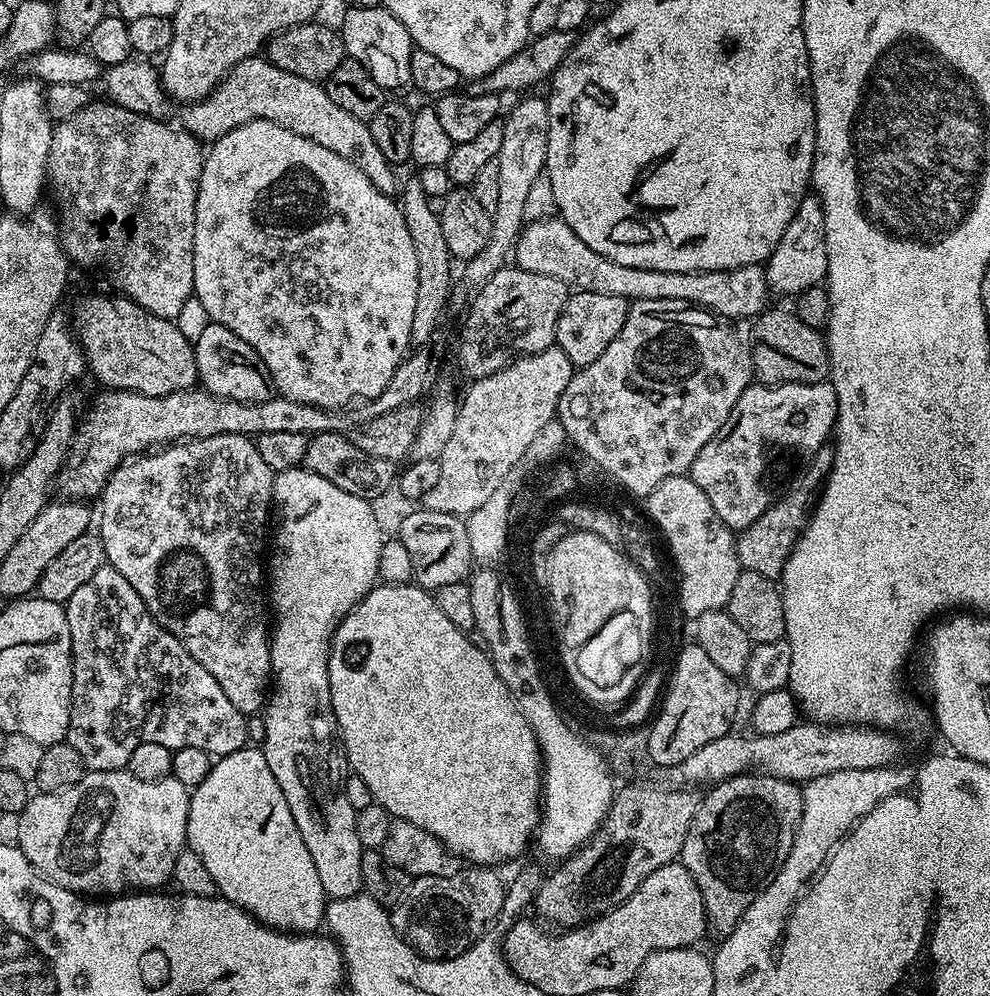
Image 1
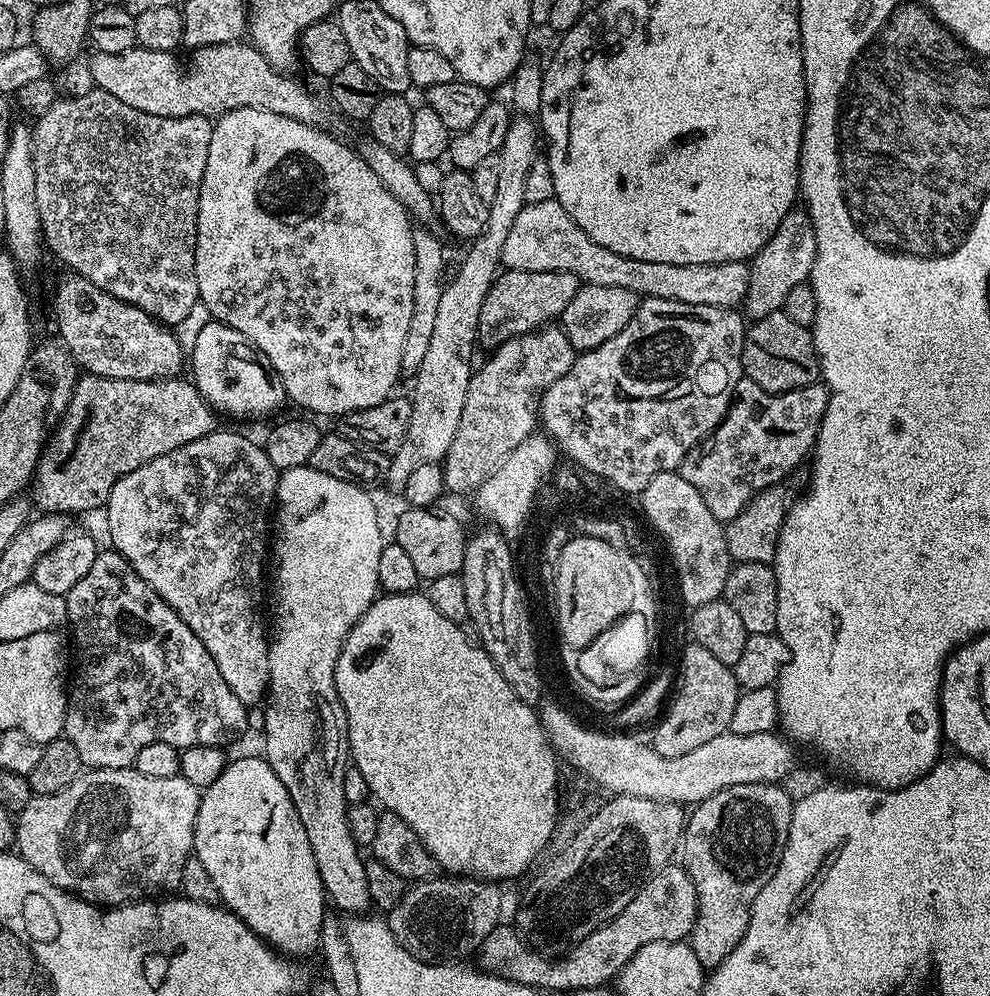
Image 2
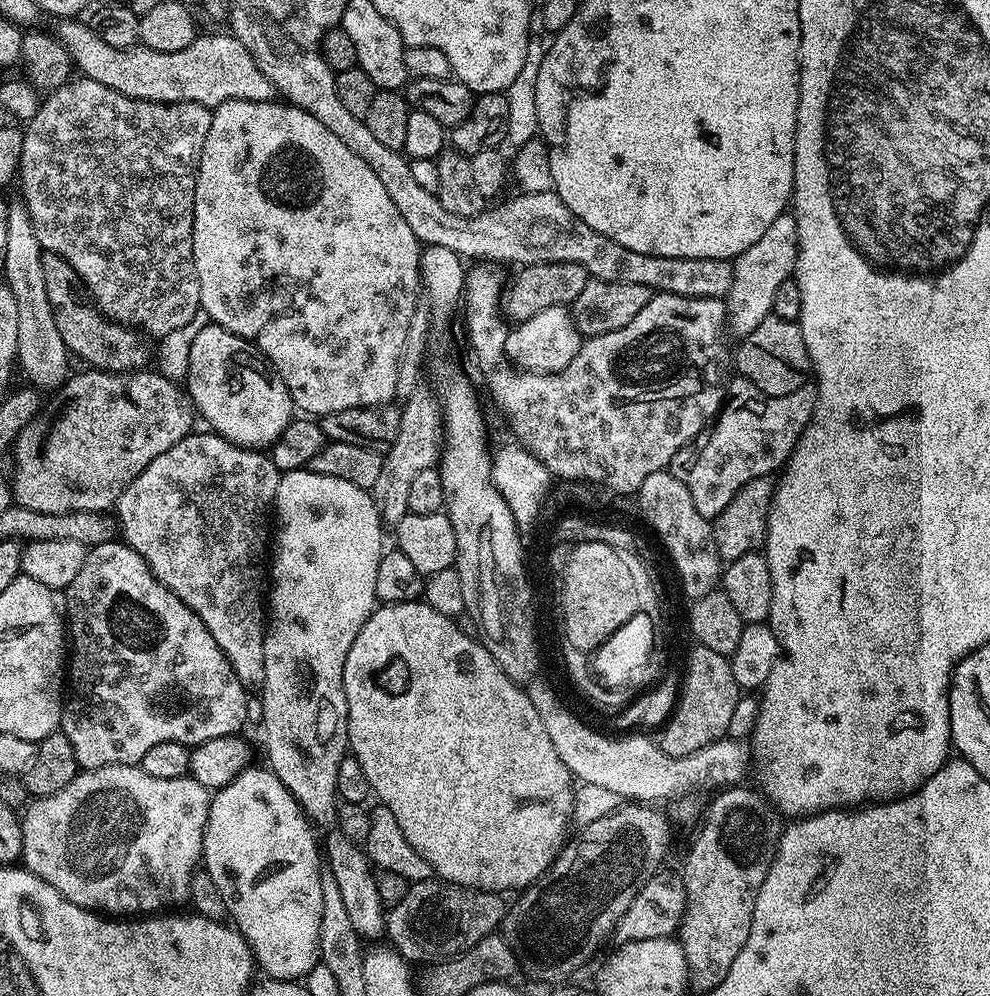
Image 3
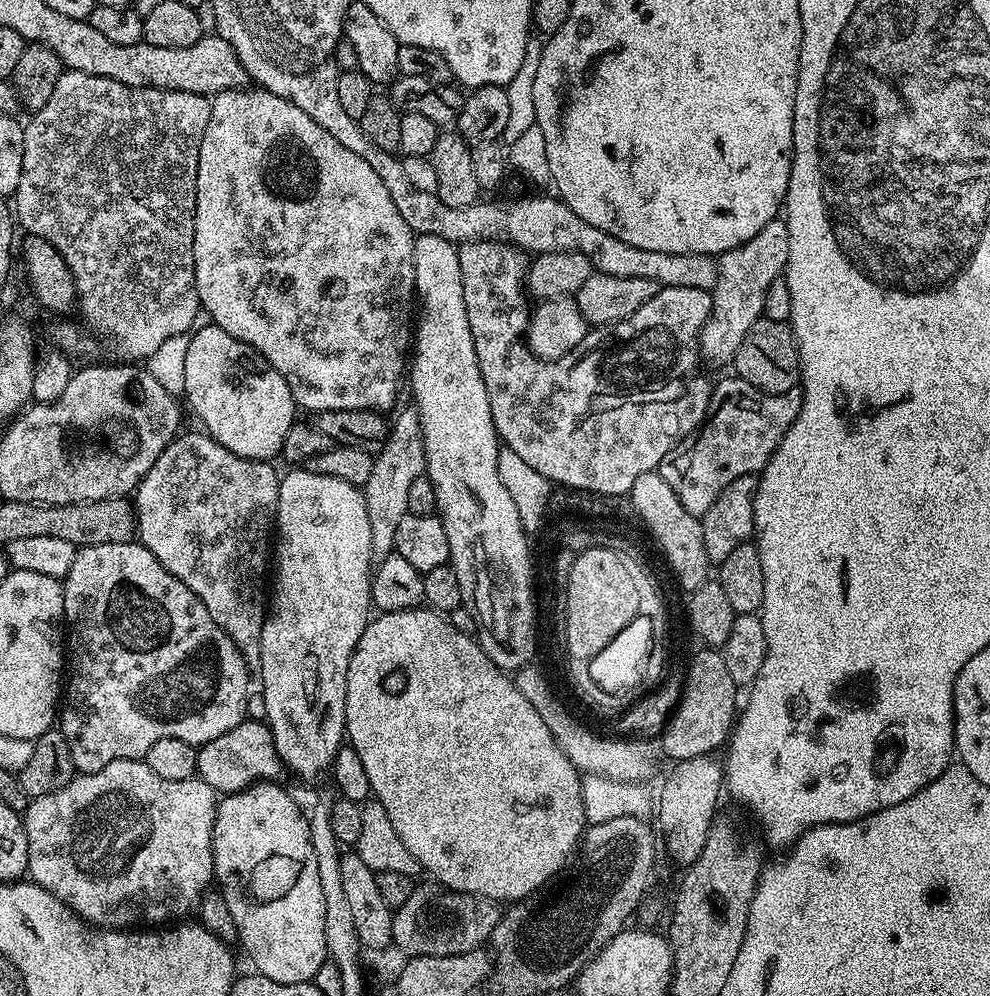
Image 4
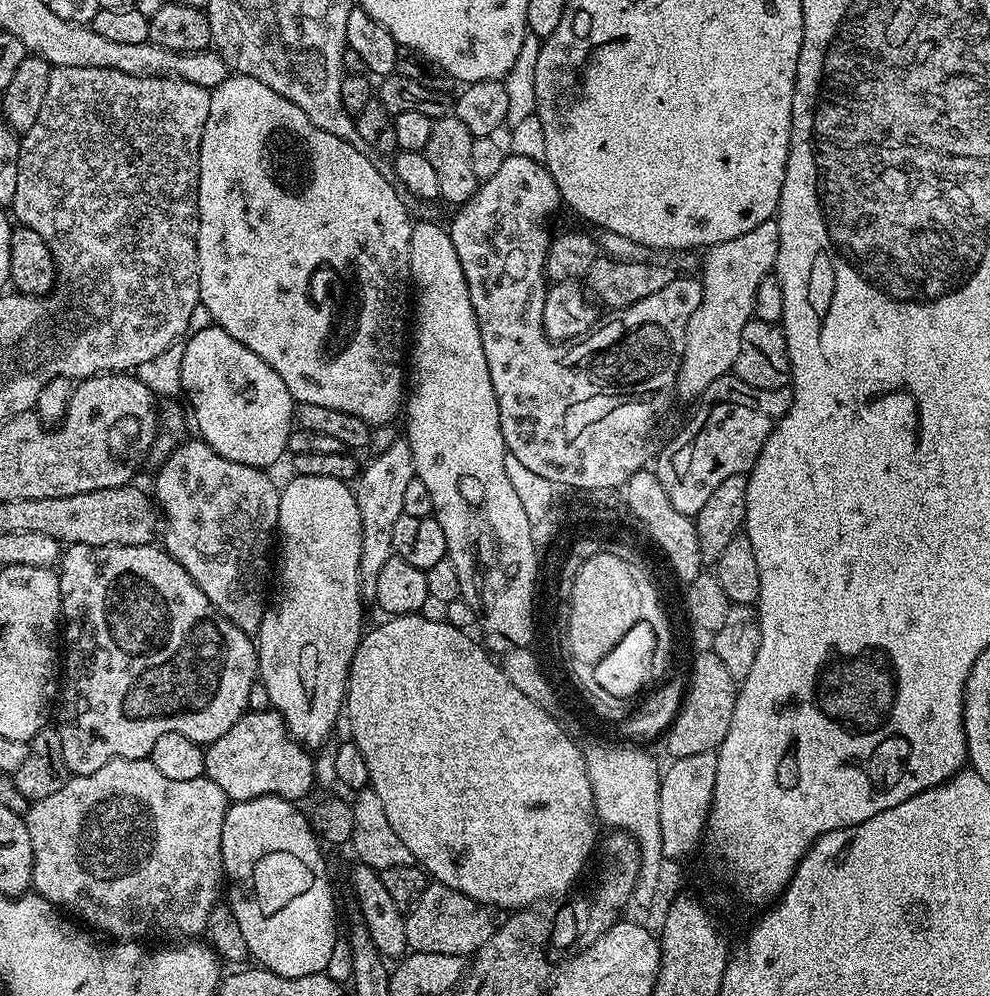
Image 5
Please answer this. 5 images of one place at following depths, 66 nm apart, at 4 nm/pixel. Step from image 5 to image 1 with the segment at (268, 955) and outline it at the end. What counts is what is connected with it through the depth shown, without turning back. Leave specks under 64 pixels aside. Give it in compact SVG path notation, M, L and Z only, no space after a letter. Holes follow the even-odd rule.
M245 746L234 754L219 757L206 778L191 789L186 834L187 847L202 858L206 874L214 878L217 893L249 912L258 923L293 934L312 934L324 924L326 897L314 858L310 858L310 850L306 850L306 842L302 842L302 834L298 834L298 822L294 822L294 814L290 814L286 794L282 794L282 786L278 786L278 778L274 778L259 747Z

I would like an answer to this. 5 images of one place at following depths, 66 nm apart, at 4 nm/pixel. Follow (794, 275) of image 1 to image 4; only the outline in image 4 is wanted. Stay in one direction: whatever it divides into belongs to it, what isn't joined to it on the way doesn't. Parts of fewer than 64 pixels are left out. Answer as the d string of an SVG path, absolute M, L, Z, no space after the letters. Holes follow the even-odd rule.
M783 219L766 222L754 238L742 246L724 253L718 260L718 278L712 289L712 313L700 331L699 355L712 364L724 364L733 359L746 338L746 330L764 315L766 290L770 282L784 271L784 263L790 254L790 234Z

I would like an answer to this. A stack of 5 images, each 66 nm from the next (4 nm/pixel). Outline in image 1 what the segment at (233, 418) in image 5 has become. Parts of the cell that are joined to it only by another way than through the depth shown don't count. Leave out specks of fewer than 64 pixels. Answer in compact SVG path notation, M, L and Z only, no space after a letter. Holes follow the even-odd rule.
M209 322L206 330L202 330L194 344L196 350L196 374L203 391L214 396L230 398L243 404L271 400L274 385L268 379L268 368L258 358L258 354L234 330L226 330L226 326Z

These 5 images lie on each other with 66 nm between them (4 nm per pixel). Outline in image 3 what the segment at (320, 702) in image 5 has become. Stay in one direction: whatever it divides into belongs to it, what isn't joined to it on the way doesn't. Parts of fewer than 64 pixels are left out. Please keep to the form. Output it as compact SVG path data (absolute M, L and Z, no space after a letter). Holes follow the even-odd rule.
M299 468L293 472L283 473L278 482L278 490L276 491L276 502L274 505L274 520L280 523L280 529L275 529L274 532L274 548L276 544L276 557L271 557L270 560L270 591L266 596L266 627L264 629L264 683L262 685L262 695L260 701L262 702L262 714L264 715L264 722L262 731L264 731L264 748L268 751L268 760L266 760L267 767L272 769L272 772L281 780L284 785L292 792L292 797L300 803L300 809L304 811L305 816L309 820L315 822L317 825L327 822L335 821L336 810L338 807L338 797L336 795L336 779L338 778L338 766L342 762L342 758L349 751L348 747L348 707L346 706L346 690L344 689L344 663L346 662L346 654L350 650L350 646L354 646L354 638L358 638L358 630L362 630L362 626L370 618L370 614L376 611L378 601L376 599L376 591L374 590L374 581L378 578L378 562L382 555L382 547L380 548L380 539L383 538L385 529L382 527L380 519L380 511L376 508L376 503L372 500L372 493L369 489L359 488L354 486L354 482L346 482L346 478L330 478L326 474L314 474L309 472L307 468Z

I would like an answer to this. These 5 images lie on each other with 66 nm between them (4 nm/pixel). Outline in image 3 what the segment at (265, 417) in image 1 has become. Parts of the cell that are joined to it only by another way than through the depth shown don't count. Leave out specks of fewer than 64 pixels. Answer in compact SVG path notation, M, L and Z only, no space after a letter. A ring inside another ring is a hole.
M137 370L135 372L83 371L78 373L77 376L76 373L69 375L68 379L64 381L62 385L64 405L61 406L60 413L56 416L56 421L47 428L42 422L43 419L33 419L32 423L26 425L20 431L16 439L14 445L16 472L14 468L10 476L12 498L17 505L28 510L54 515L62 515L67 512L107 513L115 505L116 500L122 494L122 490L126 490L126 486L130 486L130 482L134 482L134 478L138 478L138 474L142 474L142 470L146 470L146 466L150 466L150 462L154 462L154 458L158 458L158 454L166 454L166 450L170 450L170 446L182 442L182 438L186 438L193 431L192 416L194 420L194 409L192 397L188 395L187 391L177 381L168 380L159 370Z

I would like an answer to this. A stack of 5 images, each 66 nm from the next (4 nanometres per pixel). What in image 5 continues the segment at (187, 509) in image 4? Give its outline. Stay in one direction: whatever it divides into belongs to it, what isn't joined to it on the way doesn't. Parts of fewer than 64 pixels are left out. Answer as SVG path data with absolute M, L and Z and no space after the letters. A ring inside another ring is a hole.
M193 438L177 443L169 456L163 457L156 476L154 499L162 513L162 547L171 554L210 602L234 626L249 634L259 633L266 611L264 591L268 588L268 555L274 552L274 537L280 526L280 488L262 468L230 462L207 442Z

